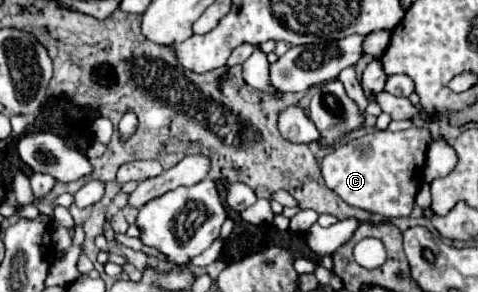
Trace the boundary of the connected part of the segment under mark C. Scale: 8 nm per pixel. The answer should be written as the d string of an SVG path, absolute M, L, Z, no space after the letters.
M411 127L407 131L377 131L333 149L323 161L321 171L329 189L333 189L347 205L379 213L385 217L407 217L413 211L415 195L423 183L425 151L431 133L427 127Z

